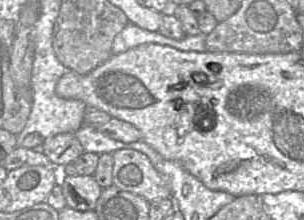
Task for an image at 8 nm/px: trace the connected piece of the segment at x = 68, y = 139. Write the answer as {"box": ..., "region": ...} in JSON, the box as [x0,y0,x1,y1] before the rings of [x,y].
{"box":[43,133,85,168],"region":[[[60,133],[44,139],[43,153],[57,168],[63,168],[85,153],[75,133]]]}

